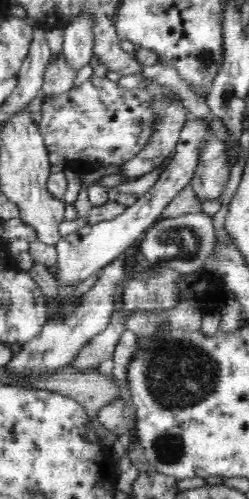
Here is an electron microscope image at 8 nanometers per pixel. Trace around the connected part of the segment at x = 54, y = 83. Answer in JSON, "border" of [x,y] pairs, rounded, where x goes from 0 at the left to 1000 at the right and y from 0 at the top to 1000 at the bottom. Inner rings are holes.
{"border":[[[253,106],[217,114],[201,114],[193,130],[185,130],[173,150],[173,170],[165,184],[185,192],[229,192],[233,188],[265,186],[297,172],[305,146],[277,122],[257,116]]]}

